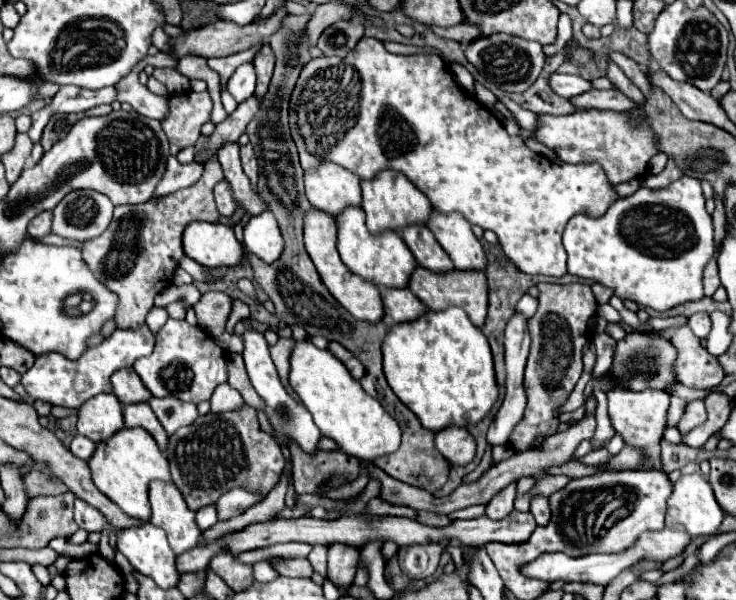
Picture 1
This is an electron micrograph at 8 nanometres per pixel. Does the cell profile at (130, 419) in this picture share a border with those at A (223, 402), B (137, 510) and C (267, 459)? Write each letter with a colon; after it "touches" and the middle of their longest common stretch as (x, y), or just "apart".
A: apart
B: touches (148, 433)
C: touches (167, 444)

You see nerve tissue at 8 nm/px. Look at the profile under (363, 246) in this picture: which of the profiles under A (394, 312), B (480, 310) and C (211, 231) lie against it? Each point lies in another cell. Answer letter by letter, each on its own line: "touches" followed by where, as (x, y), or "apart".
A: touches (394, 288)
B: touches (411, 274)
C: apart

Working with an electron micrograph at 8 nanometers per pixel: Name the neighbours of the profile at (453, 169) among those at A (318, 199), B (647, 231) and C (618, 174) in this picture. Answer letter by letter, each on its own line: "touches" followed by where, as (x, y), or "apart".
A: touches (337, 164)
B: touches (569, 221)
C: touches (595, 162)

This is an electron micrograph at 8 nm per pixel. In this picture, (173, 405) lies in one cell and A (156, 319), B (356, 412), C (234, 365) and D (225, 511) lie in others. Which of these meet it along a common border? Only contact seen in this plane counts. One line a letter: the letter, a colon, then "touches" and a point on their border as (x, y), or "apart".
A: apart
B: apart
C: apart
D: apart

